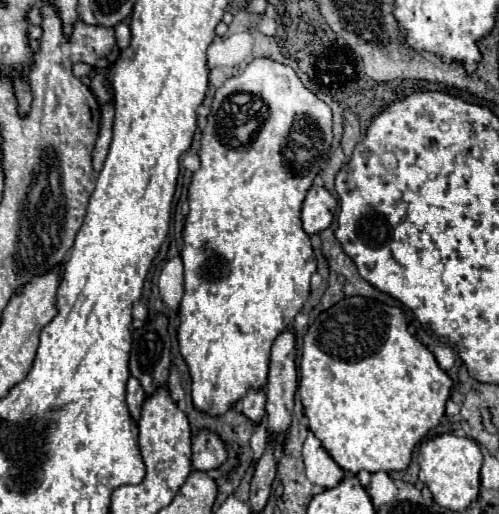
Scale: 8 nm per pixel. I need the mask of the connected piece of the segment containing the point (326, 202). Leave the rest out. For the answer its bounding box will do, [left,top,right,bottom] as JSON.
[302,186,336,234]

